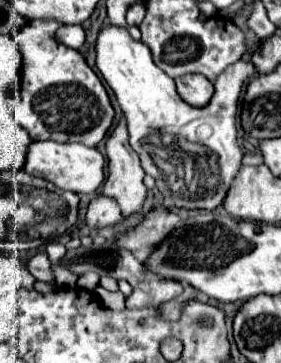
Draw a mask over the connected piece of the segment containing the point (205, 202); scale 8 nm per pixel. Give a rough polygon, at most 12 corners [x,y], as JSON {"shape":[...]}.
{"shape":[[105,22],[97,68],[167,208],[215,210],[241,168],[237,60],[205,108]]}

